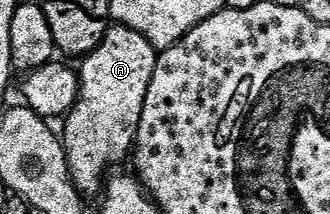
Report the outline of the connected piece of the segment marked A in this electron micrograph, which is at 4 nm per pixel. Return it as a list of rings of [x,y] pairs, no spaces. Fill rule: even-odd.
[[[124,24],[108,27],[103,40],[78,65],[79,96],[62,121],[61,139],[72,182],[81,194],[104,187],[107,167],[128,159],[135,146],[147,83],[153,78],[157,49]]]

